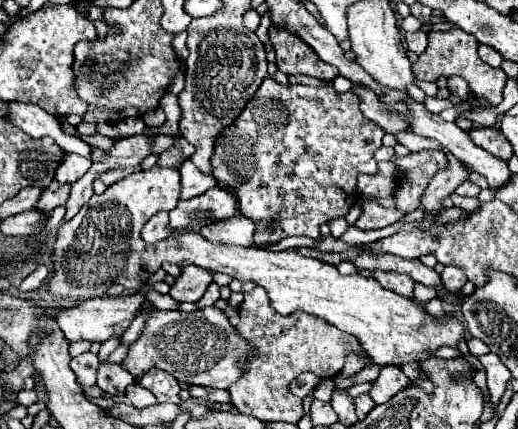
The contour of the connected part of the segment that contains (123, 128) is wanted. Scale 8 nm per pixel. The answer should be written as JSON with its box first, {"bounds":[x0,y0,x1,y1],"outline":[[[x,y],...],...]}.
{"bounds":[117,117,146,138],"outline":[[[129,117],[119,121],[119,123],[117,123],[117,127],[122,135],[122,138],[126,138],[132,135],[142,134],[146,125],[141,117]]]}

